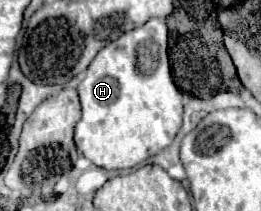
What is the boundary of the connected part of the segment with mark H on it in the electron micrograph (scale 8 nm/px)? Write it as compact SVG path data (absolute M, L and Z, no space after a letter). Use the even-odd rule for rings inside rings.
M152 18L102 48L80 80L78 96L82 118L76 124L74 142L92 164L126 170L170 146L182 124L182 92L172 80L164 20Z

